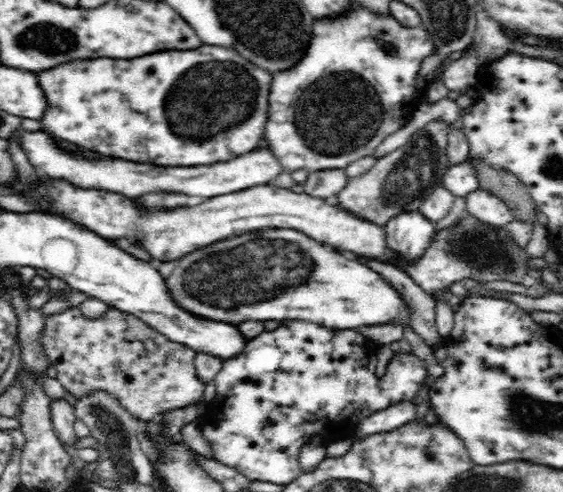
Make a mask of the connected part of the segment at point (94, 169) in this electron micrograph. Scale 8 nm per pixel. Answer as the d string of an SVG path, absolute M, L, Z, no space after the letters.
M22 130L19 134L21 134L19 145L27 154L30 164L40 168L46 176L54 180L68 180L70 184L78 188L120 192L128 198L140 198L148 192L182 192L188 196L214 198L214 196L232 194L244 188L268 184L283 171L278 159L267 146L244 152L244 156L238 156L230 162L220 162L220 164L212 164L204 168L164 168L164 166L154 166L154 164L134 164L128 160L88 160L80 154L64 152L48 133L44 133L44 130Z

